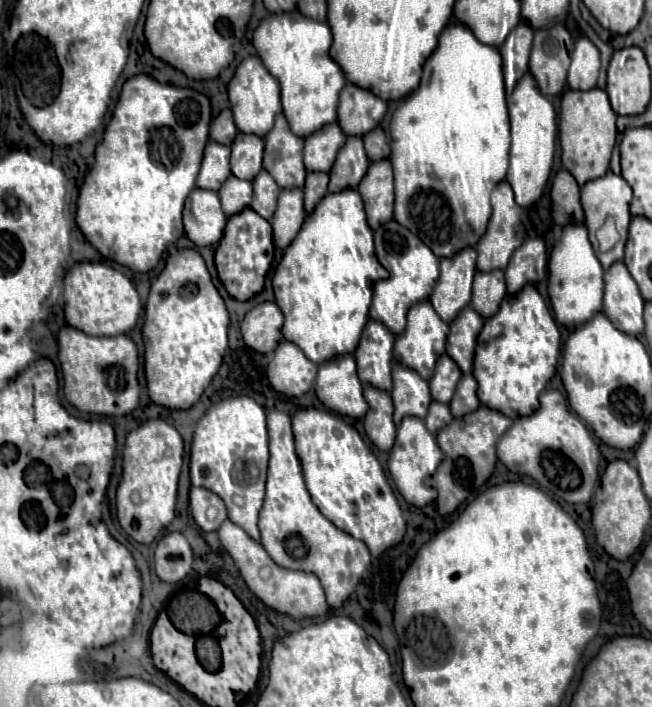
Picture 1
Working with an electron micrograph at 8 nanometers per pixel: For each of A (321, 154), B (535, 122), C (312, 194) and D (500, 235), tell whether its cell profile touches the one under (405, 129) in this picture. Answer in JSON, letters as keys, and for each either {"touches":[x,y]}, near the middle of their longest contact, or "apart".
{"A":"apart","B":{"touches":[509,136]},"C":"apart","D":{"touches":[491,211]}}

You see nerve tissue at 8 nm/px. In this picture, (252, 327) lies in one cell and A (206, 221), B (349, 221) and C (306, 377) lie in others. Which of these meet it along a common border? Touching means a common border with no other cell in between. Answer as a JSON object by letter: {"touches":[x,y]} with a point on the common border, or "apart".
{"A":"apart","B":{"touches":[283,319]},"C":{"touches":[276,347]}}

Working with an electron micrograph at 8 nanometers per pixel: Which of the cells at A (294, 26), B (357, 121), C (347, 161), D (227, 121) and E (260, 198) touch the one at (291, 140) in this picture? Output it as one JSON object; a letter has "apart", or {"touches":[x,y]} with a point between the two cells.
{"A":{"touches":[290,126]},"B":"apart","C":"apart","D":"apart","E":{"touches":[273,178]}}

